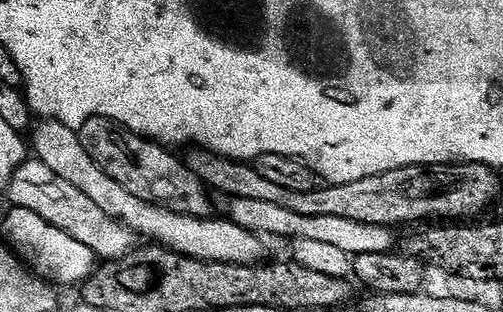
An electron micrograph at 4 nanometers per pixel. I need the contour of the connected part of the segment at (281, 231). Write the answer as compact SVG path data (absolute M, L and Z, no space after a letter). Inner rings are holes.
M225 198L220 213L239 228L258 236L270 234L273 238L289 238L290 243L299 240L315 240L347 252L350 256L359 254L388 254L394 249L394 231L388 226L359 224L355 220L343 220L339 216L302 216L287 208L278 208L276 204L266 204L263 200L243 200L242 198Z

